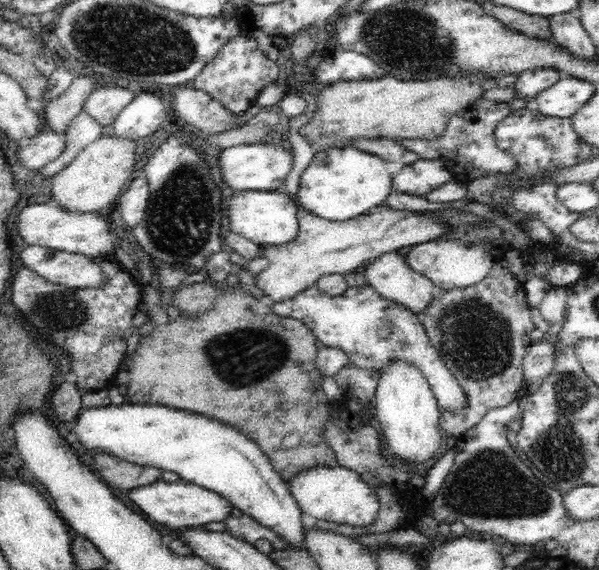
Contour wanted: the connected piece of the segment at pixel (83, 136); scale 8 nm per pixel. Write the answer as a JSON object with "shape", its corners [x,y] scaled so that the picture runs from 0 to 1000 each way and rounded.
{"shape":[[[144,193],[130,198],[122,211],[115,212],[109,232],[114,242],[110,265],[97,279],[83,284],[65,298],[67,311],[90,311],[104,300],[129,272],[159,244],[164,244],[179,228],[164,211],[154,209]]]}

